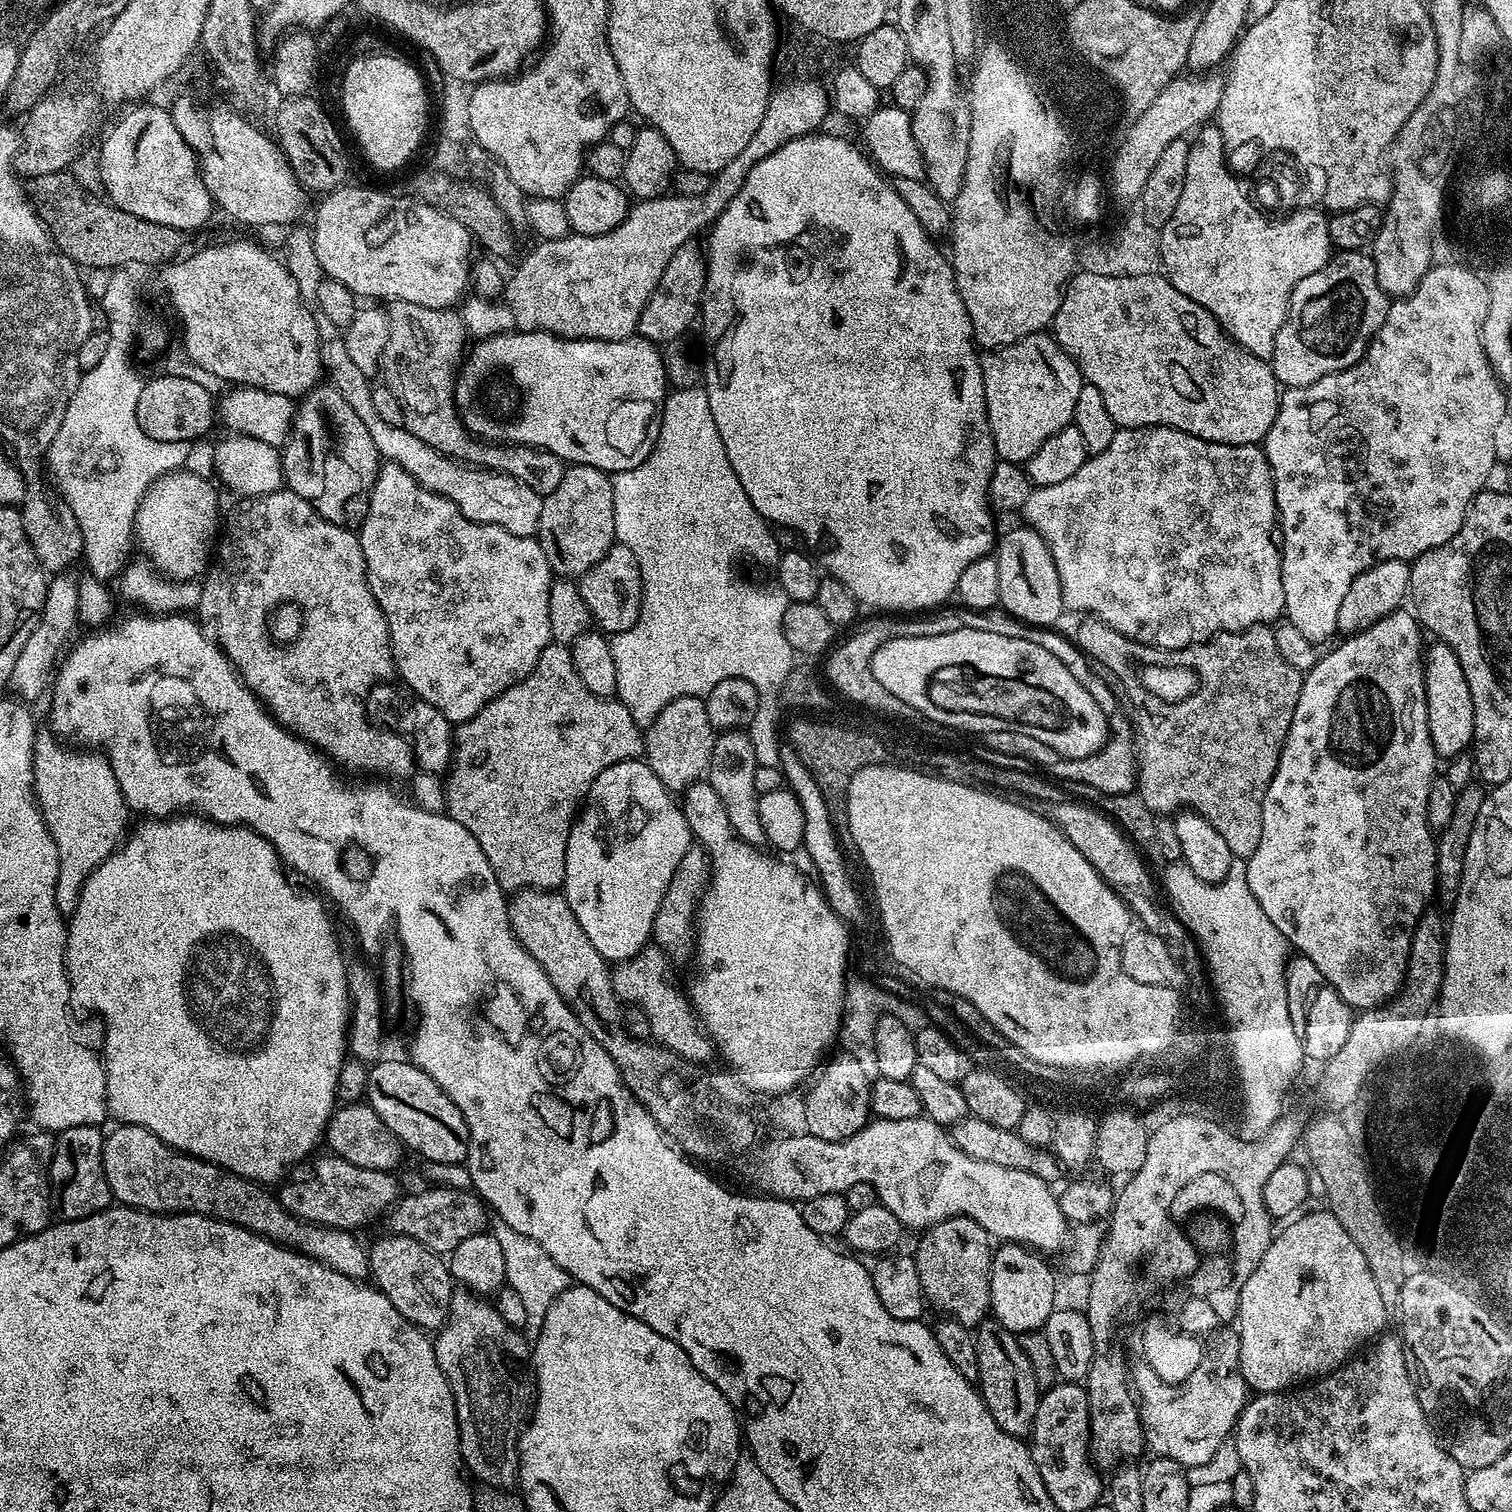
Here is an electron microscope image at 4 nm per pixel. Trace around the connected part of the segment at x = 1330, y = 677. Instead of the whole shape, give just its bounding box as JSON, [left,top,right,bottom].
[1246,611,1438,1010]

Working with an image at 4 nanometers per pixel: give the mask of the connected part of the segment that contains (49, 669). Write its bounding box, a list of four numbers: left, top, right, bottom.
[10,574,78,702]

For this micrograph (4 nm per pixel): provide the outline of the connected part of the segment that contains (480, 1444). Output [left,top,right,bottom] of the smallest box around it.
[434,1290,529,1490]

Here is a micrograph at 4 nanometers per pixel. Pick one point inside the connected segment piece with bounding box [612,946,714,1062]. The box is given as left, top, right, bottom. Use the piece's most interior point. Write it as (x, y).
(647, 982)

